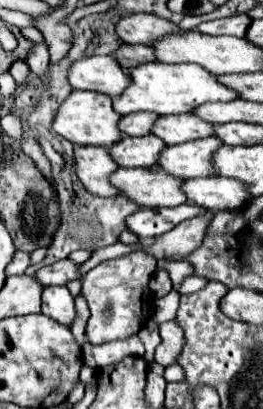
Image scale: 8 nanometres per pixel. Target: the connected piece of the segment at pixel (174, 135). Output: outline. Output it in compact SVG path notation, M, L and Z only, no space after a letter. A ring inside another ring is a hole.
M162 115L152 125L152 135L160 137L166 145L178 145L192 139L210 137L212 123L198 119L196 115Z

